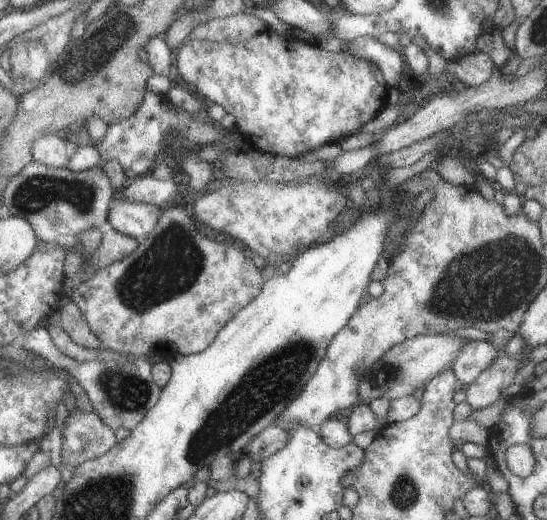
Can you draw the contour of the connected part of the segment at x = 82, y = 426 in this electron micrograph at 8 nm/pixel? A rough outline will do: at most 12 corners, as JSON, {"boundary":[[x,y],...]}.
{"boundary":[[97,412],[67,416],[61,462],[71,470],[115,448]]}

